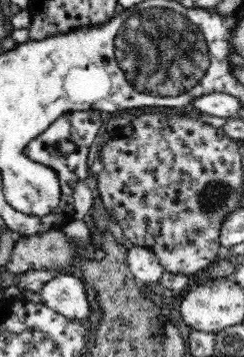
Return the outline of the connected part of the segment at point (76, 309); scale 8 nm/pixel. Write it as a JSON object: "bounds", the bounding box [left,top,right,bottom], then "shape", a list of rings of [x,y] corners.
{"bounds":[41,273,90,324],"shape":[[[60,273],[41,289],[44,304],[62,316],[84,324],[90,318],[89,295],[76,273]]]}

